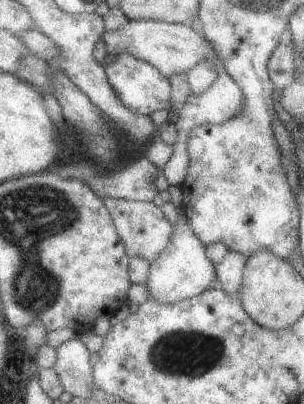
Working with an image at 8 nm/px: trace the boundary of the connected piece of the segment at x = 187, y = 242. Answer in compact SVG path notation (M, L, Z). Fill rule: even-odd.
M180 210L180 216L173 224L172 236L168 238L168 243L159 256L148 264L149 270L144 280L147 300L162 305L172 305L174 302L195 296L209 288L214 276L214 266L203 252L205 247L197 240L189 228L186 216Z

